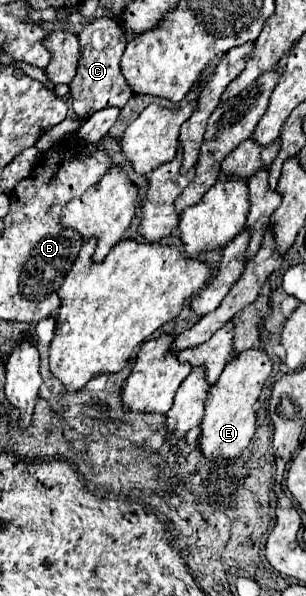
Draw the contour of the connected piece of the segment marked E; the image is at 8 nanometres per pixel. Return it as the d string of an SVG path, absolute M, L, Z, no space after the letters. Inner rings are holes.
M247 350L235 356L225 370L221 372L217 384L209 390L205 398L205 412L201 418L201 434L199 434L199 450L207 460L215 460L219 456L235 460L243 454L255 434L255 410L253 404L259 400L261 388L271 372L273 364L263 350Z

